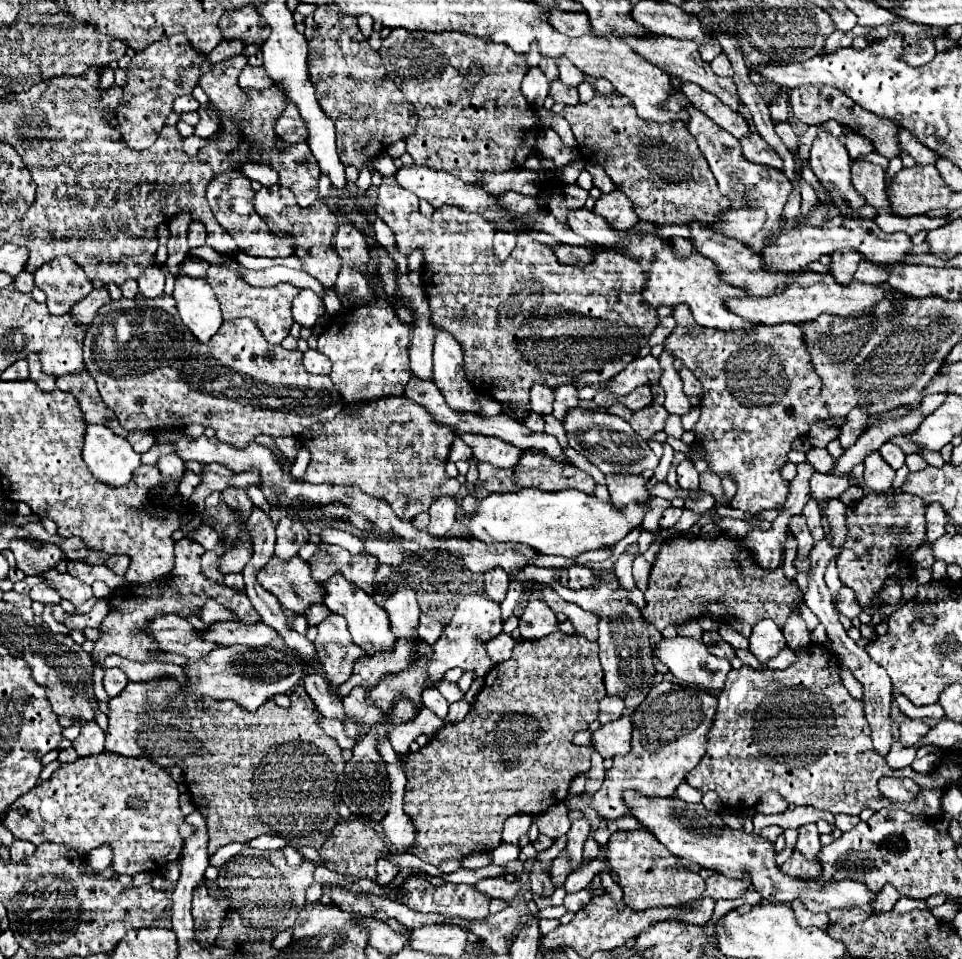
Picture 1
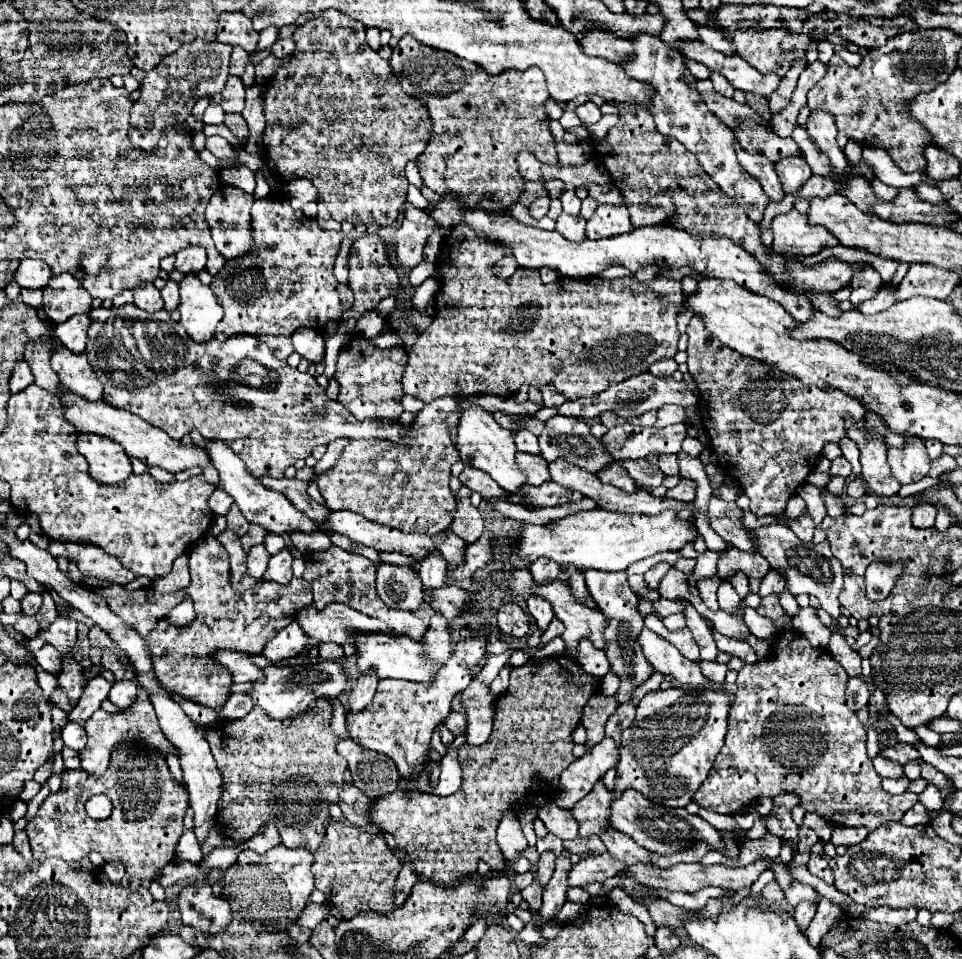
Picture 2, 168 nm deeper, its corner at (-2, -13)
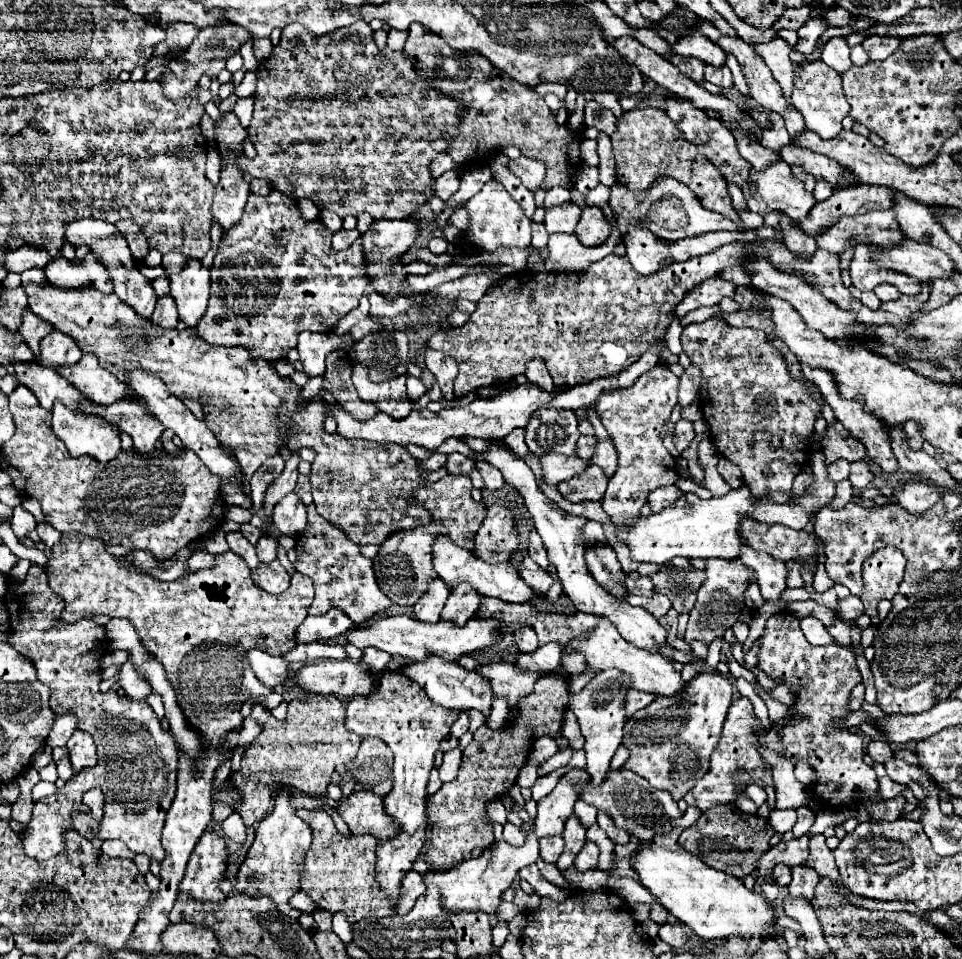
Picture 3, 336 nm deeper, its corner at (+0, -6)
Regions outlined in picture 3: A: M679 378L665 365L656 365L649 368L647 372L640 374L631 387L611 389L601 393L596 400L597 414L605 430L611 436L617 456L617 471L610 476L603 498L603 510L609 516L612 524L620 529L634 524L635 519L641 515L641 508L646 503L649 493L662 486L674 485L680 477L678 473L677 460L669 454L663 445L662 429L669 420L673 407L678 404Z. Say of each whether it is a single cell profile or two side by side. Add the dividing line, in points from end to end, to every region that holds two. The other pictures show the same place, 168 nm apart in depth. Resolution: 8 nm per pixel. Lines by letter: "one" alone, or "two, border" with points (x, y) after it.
A: one

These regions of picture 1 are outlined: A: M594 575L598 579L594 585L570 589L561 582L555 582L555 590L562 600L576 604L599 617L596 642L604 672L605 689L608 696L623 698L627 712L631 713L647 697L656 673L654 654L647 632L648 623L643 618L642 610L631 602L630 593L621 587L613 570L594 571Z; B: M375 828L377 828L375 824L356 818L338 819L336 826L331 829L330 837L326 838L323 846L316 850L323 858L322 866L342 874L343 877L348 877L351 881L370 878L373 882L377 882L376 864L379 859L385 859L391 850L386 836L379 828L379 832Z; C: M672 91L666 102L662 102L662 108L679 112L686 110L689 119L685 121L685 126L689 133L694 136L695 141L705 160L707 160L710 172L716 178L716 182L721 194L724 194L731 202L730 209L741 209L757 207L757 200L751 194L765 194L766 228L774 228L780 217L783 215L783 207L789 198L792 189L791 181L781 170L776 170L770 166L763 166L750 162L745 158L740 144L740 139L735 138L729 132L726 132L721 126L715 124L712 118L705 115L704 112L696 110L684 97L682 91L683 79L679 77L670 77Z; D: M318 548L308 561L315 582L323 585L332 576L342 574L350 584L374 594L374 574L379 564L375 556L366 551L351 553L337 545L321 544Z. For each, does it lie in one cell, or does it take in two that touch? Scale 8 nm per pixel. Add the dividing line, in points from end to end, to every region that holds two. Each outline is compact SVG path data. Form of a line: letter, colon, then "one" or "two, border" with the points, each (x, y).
A: one
B: one
C: one
D: one

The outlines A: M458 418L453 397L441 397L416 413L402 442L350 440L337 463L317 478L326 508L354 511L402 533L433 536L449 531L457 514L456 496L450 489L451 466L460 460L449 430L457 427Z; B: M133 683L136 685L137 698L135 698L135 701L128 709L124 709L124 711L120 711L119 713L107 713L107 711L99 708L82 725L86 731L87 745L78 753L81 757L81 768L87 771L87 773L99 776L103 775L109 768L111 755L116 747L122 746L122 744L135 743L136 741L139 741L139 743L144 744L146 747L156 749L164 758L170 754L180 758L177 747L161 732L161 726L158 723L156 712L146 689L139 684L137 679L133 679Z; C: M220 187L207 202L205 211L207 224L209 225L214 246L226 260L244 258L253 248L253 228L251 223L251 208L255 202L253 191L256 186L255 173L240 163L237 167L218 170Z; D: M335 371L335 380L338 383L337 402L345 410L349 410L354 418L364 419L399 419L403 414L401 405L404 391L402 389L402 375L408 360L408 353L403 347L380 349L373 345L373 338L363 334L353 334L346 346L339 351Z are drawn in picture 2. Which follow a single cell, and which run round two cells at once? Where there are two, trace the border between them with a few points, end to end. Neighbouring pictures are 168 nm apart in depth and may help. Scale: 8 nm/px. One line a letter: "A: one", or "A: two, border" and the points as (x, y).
A: one
B: one
C: two, border (221, 184), (236, 186), (251, 194)
D: one

